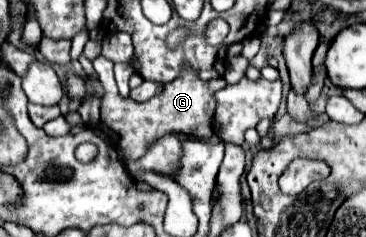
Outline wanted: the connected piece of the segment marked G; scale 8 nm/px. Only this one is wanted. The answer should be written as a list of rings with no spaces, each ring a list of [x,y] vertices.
[[[186,67],[174,81],[164,85],[164,89],[158,95],[154,95],[152,99],[148,99],[144,103],[136,103],[132,99],[114,97],[112,81],[102,83],[104,97],[102,97],[100,115],[102,115],[102,121],[120,137],[120,143],[118,143],[120,159],[124,163],[140,159],[144,155],[144,151],[148,151],[148,147],[154,143],[154,139],[160,139],[164,135],[182,133],[182,135],[190,135],[196,139],[210,139],[212,137],[210,115],[214,113],[214,97],[212,95],[218,89],[222,89],[224,85],[226,85],[224,79],[204,83],[196,75],[196,71]]]

